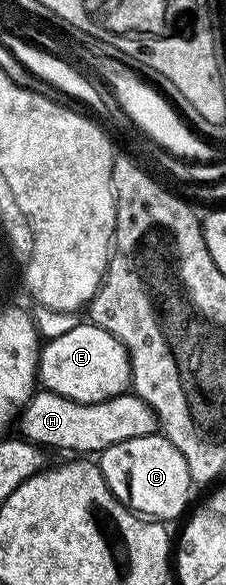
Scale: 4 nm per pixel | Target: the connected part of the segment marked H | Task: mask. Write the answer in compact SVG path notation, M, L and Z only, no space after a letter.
M40 389L20 415L17 428L23 432L22 437L26 441L40 448L52 446L55 450L76 450L79 453L76 455L79 456L95 456L113 444L160 433L161 423L153 408L145 400L138 398L134 392L118 394L116 398L100 402L74 402L65 396L54 394L52 390Z

